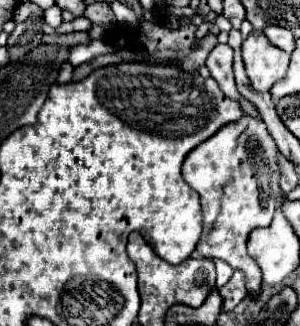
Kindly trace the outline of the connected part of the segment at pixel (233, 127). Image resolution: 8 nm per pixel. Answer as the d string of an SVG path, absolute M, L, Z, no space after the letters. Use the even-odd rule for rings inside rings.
M244 115L194 147L182 165L182 177L198 191L204 215L204 231L196 245L196 253L210 259L222 259L230 267L244 271L246 287L254 297L262 289L262 271L246 253L246 241L252 229L272 223L276 199L282 193L280 165L276 161L278 147L262 119Z

